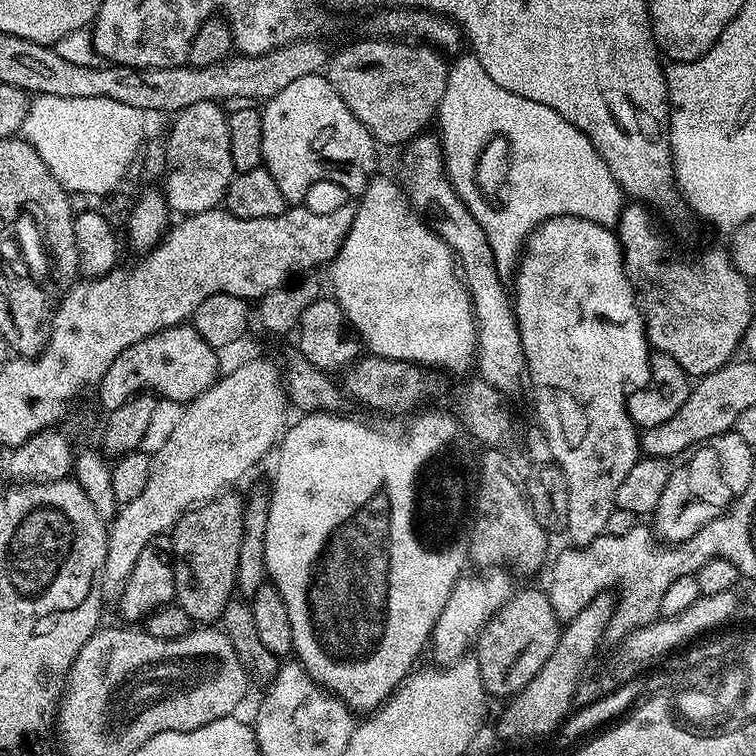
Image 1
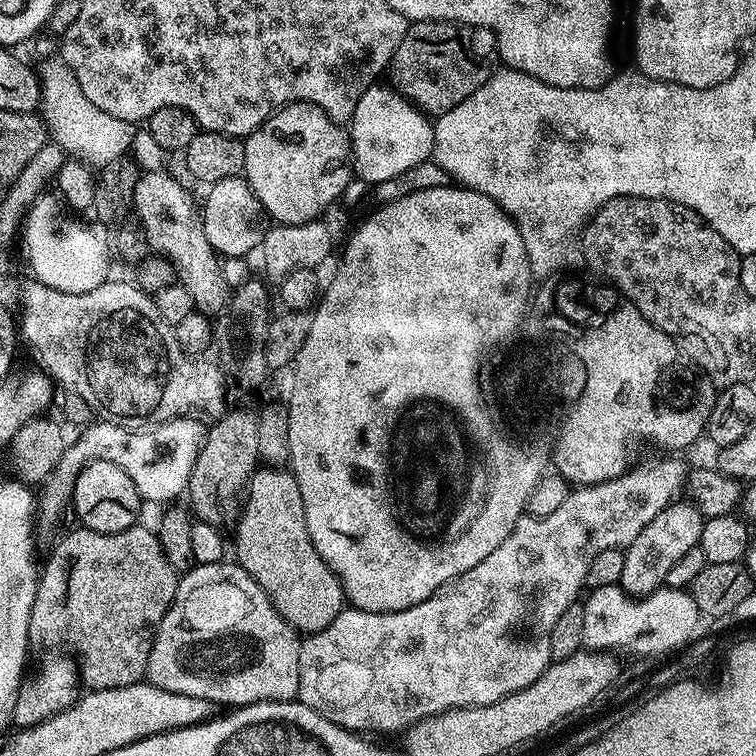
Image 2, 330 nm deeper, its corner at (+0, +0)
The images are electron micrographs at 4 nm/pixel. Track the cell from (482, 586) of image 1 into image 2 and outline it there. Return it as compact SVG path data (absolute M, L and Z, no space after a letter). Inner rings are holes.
M668 458L661 464L652 464L649 468L640 468L629 471L620 477L619 480L608 480L602 484L591 484L589 486L580 486L575 490L569 491L568 497L548 517L536 519L534 516L524 514L517 519L512 531L505 536L504 540L478 566L466 570L461 576L455 576L448 583L440 587L430 598L410 606L406 610L397 612L367 612L361 608L345 607L344 611L330 622L320 632L314 632L305 635L300 641L300 694L299 703L310 706L315 712L320 712L327 720L333 720L336 724L342 725L357 734L372 734L368 732L397 732L403 733L405 730L417 724L419 720L425 720L431 716L437 716L443 712L448 712L451 708L473 708L474 706L486 706L522 690L526 686L533 684L537 678L548 669L548 665L553 663L552 651L550 650L550 634L554 630L554 622L562 618L562 610L566 610L572 604L577 603L578 597L584 588L584 579L586 570L590 562L604 550L618 548L627 549L629 544L662 514L662 510L667 504L673 503L677 499L676 491L685 487L690 471L689 465L686 466L680 458Z

